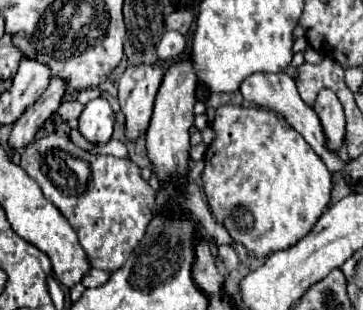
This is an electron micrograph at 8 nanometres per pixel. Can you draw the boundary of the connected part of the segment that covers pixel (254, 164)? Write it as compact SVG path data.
M257 105L217 107L211 129L215 131L215 139L205 153L203 189L215 219L255 257L267 257L273 251L295 245L311 231L331 199L331 173L323 165L321 157L295 129L291 129L291 125L287 125L287 121L283 121L283 117L279 117L279 113L269 113Z

